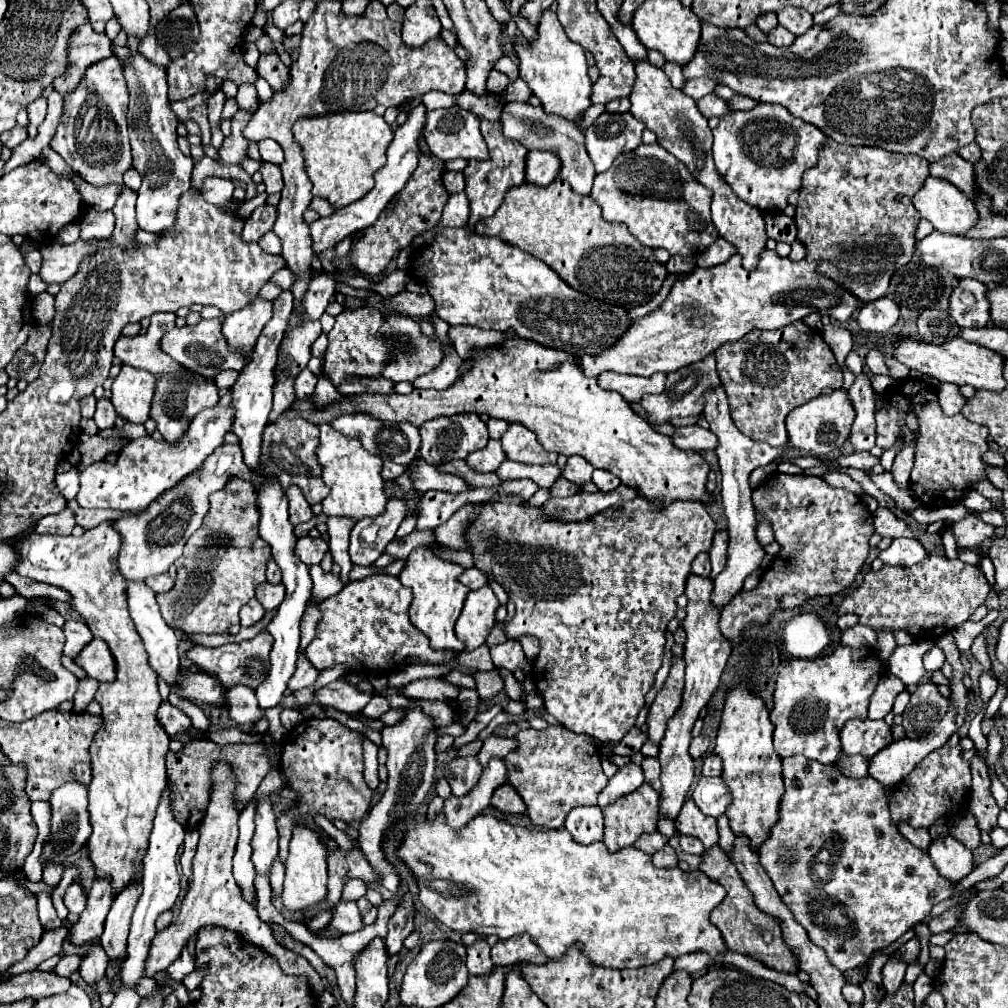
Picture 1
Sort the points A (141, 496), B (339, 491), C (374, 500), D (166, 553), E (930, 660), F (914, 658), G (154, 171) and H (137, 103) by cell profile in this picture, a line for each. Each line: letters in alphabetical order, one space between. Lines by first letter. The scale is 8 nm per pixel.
A
B C
D
E
F
G H

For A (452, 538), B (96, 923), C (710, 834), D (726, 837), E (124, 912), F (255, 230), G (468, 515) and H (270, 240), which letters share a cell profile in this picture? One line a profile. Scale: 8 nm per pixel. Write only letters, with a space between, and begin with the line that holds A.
A G
B
C
D
E
F
H

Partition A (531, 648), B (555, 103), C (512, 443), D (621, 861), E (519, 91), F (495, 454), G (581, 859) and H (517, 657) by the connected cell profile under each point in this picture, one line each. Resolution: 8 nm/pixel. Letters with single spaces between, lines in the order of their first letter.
A
B
C
D G
E
F
H

